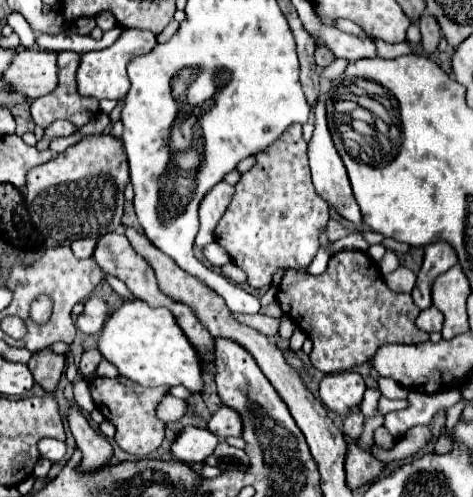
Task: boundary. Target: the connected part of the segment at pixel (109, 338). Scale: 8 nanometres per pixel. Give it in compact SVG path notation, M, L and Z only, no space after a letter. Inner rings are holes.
M141 299L123 303L117 311L113 311L103 327L99 337L99 351L103 359L111 361L119 369L119 375L131 377L131 381L139 385L183 385L193 393L201 393L203 389L199 355L193 351L169 309L149 307Z

